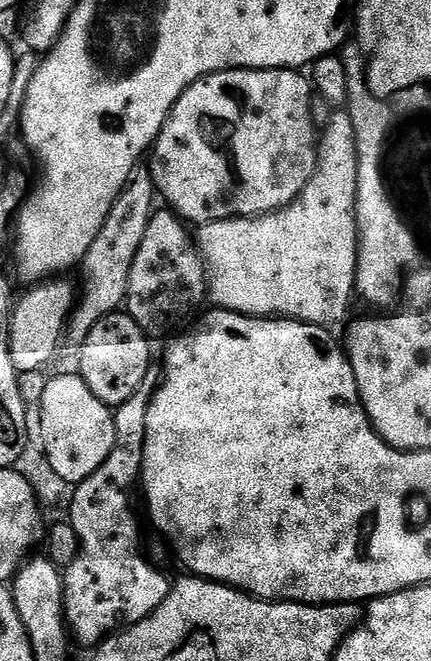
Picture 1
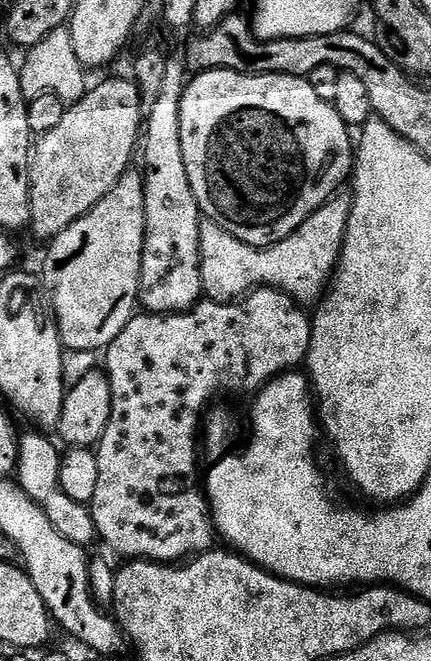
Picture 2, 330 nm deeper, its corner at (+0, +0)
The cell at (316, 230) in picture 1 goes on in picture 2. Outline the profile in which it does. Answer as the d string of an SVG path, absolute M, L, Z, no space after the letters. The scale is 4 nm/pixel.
M337 194L327 200L314 214L310 214L310 218L306 218L306 222L302 222L302 226L298 226L298 230L291 232L285 240L280 240L277 244L270 244L266 248L255 248L253 244L242 242L234 238L234 234L222 230L222 226L217 224L201 223L200 277L204 283L203 295L217 302L235 302L261 286L271 286L288 293L297 302L319 301L325 295L332 274L337 264L340 263L340 252L344 249L351 209L351 199L347 195Z

